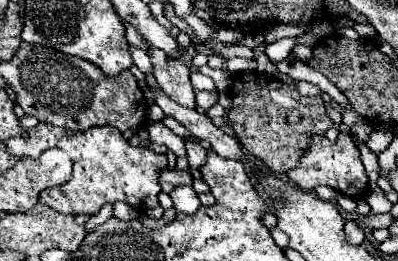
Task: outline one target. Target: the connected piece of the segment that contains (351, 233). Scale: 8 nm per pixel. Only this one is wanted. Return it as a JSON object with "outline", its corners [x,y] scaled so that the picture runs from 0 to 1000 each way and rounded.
{"outline":[[[872,847],[872,854],[867,854],[867,900],[872,900],[872,923],[877,923],[882,939],[907,939],[912,916],[917,916],[912,877],[907,877],[897,854],[887,854],[887,847]]]}

